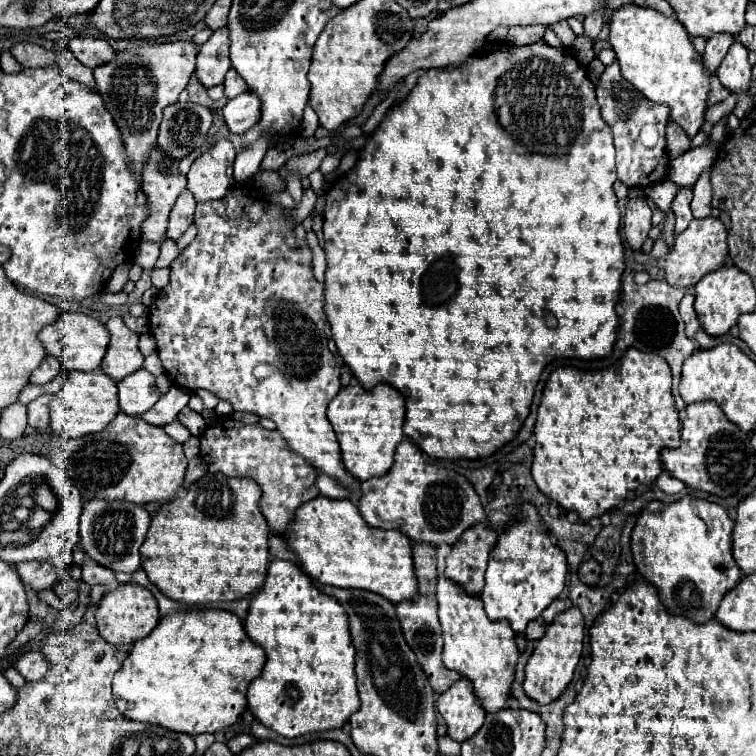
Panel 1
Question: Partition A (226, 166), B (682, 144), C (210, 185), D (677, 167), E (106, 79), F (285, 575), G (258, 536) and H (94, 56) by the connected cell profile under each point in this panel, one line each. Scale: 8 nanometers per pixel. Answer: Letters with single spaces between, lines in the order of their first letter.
A C
B
D
E
F
G
H

